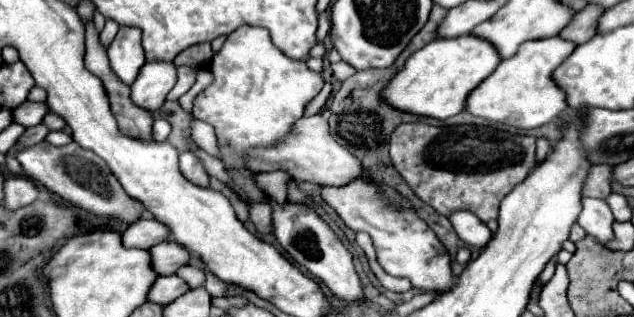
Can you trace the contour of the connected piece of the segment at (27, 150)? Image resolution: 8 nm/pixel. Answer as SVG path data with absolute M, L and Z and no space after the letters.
M42 141L38 145L24 147L16 153L16 159L22 165L22 173L40 185L44 185L48 191L60 195L62 199L70 201L72 205L86 209L100 217L116 217L126 223L134 223L140 219L140 213L144 211L142 203L130 199L118 179L108 171L108 165L104 159L96 157L92 151L82 149L78 143L70 143L64 147L54 147L48 141Z

